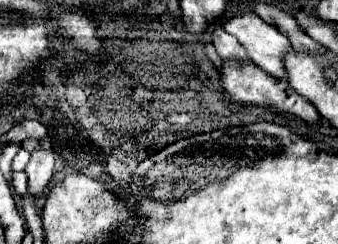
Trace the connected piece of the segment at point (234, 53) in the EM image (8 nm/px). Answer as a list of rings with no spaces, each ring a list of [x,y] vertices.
[[[216,26],[212,30],[212,44],[214,44],[214,48],[216,48],[220,58],[250,60],[250,58],[246,58],[246,52],[244,52],[242,44],[238,44],[238,40],[234,36],[230,36],[228,32],[224,32],[220,26]]]

